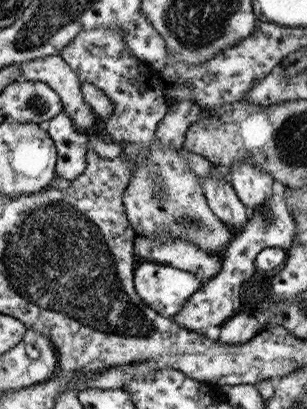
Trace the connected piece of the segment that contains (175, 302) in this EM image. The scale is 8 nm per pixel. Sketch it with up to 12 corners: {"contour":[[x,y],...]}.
{"contour":[[138,262],[138,296],[165,318],[205,282],[169,264]]}

